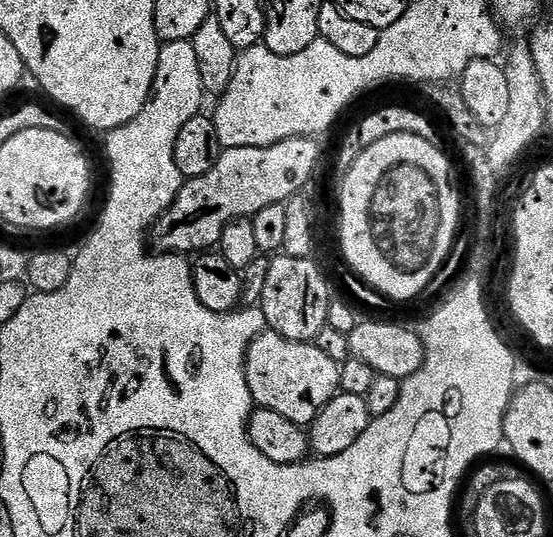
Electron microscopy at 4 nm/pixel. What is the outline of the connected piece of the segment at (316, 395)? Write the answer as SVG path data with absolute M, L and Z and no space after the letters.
M266 329L247 350L245 372L251 401L258 409L272 410L293 424L310 427L321 408L340 393L339 367L340 363L329 360L314 342L285 340L285 336Z

